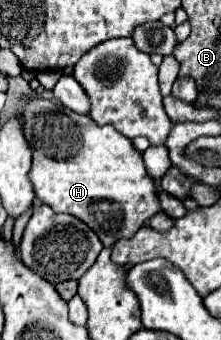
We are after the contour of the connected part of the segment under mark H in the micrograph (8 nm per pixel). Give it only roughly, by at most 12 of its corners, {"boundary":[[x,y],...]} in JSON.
{"boundary":[[21,97],[29,181],[109,247],[161,211],[113,125]]}

